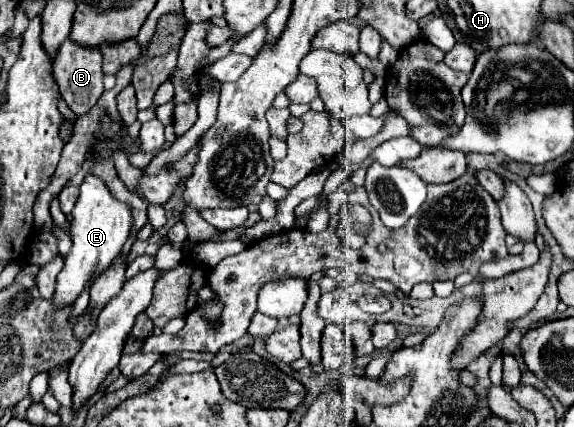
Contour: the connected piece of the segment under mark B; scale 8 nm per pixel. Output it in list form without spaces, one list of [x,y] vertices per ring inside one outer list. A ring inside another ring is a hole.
[[[66,39],[60,45],[60,51],[56,51],[52,73],[58,81],[62,99],[78,117],[88,113],[96,105],[96,101],[100,99],[100,95],[104,91],[104,87],[102,87],[102,77],[104,77],[102,51],[96,47],[80,47],[80,43],[72,43],[72,39]]]

